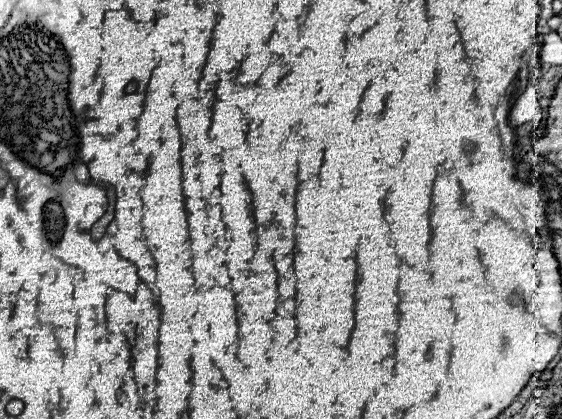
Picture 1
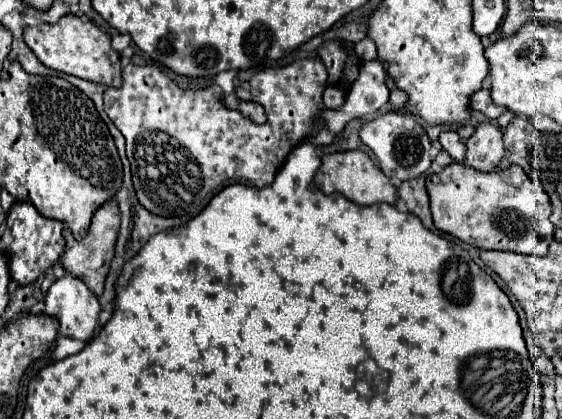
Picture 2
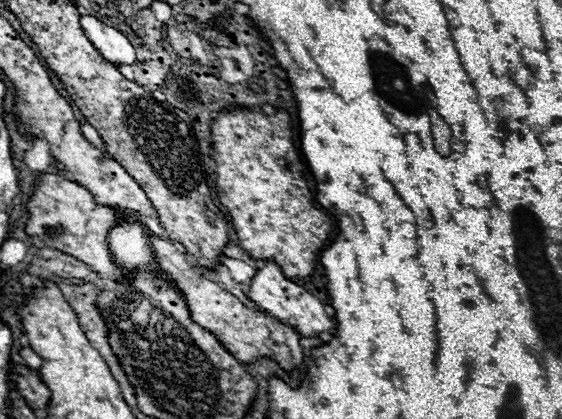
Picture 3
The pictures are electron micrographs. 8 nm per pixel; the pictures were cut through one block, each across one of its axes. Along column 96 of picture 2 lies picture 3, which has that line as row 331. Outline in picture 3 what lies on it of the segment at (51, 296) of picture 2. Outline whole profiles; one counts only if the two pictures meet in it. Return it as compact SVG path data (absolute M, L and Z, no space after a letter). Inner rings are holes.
M266 260L264 266L256 270L256 276L250 280L248 298L260 310L266 310L268 314L276 316L282 324L288 324L288 326L296 328L302 336L316 336L320 332L330 332L330 330L336 328L334 318L330 318L324 312L324 304L318 298L314 298L308 290L304 290L302 286L298 286L296 282L286 278L282 268L272 260Z

